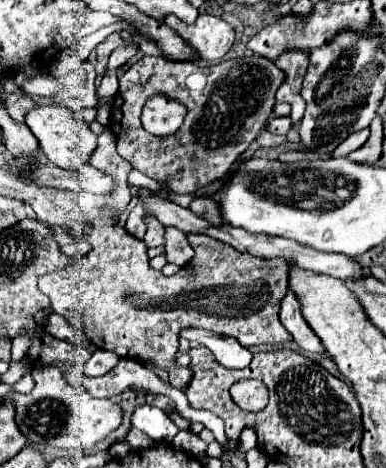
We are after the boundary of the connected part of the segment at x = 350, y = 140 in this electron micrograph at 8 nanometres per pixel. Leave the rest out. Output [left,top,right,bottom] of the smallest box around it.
[333,128,370,156]

